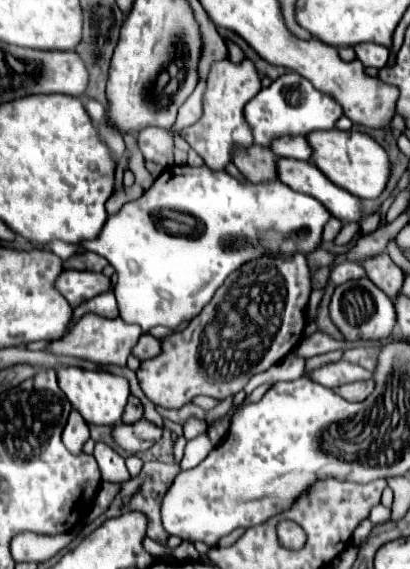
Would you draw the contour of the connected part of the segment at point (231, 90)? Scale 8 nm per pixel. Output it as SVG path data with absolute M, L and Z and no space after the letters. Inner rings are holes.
M229 59L213 63L203 97L203 115L195 125L183 129L185 141L203 157L209 169L225 171L225 167L233 163L235 149L249 149L253 145L251 129L243 119L243 107L259 93L259 89L261 81L255 71L255 65L249 59L245 59L241 65L231 65Z

